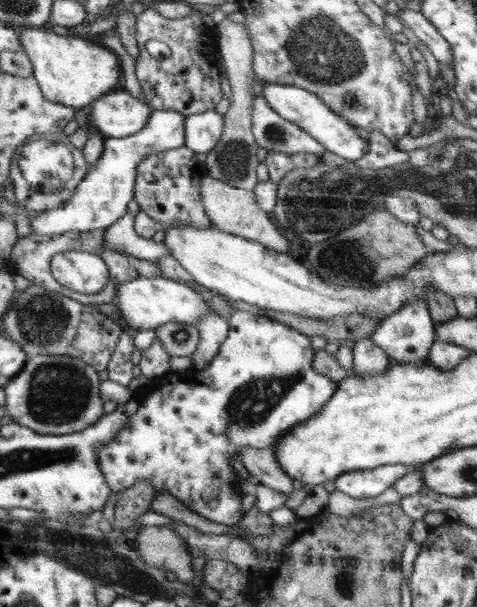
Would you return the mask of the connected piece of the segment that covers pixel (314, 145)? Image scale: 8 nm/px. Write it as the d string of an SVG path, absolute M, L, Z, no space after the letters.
M255 96L251 105L252 134L258 147L268 153L309 153L320 156L325 153L323 145L299 125L280 117L263 97Z

